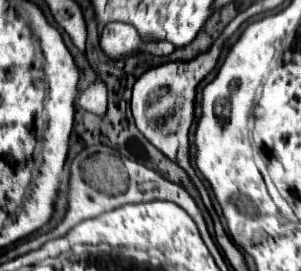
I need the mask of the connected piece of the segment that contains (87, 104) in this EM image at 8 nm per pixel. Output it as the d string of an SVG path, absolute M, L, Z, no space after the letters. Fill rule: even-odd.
M93 83L89 89L85 89L79 95L79 107L83 107L85 111L103 115L107 109L107 89L105 83Z

